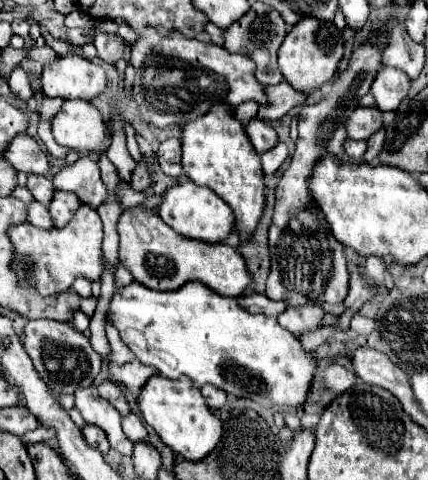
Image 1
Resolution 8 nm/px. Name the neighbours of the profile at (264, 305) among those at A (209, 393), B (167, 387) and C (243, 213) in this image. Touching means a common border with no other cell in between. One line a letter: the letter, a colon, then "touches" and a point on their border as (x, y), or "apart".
A: apart
B: apart
C: apart

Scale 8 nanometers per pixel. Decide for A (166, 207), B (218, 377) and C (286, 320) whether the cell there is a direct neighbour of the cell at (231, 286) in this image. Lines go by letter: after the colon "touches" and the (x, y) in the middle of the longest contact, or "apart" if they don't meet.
A: touches (184, 236)
B: touches (181, 287)
C: apart

